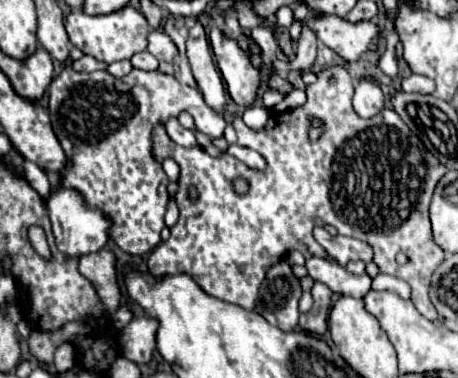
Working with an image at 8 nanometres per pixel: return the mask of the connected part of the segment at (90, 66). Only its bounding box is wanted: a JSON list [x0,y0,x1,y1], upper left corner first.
[73,55,107,73]

